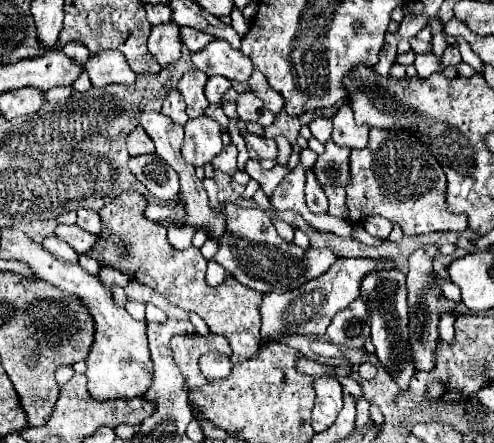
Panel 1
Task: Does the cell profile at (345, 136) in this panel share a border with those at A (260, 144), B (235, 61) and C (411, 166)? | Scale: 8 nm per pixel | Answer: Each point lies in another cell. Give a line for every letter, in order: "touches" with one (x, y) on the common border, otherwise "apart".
A: apart
B: apart
C: touches (367, 142)

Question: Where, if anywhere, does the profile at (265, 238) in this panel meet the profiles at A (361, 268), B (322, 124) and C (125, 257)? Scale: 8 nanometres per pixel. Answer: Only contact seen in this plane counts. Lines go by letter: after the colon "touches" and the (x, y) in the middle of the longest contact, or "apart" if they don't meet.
A: touches (305, 282)
B: apart
C: touches (244, 285)

